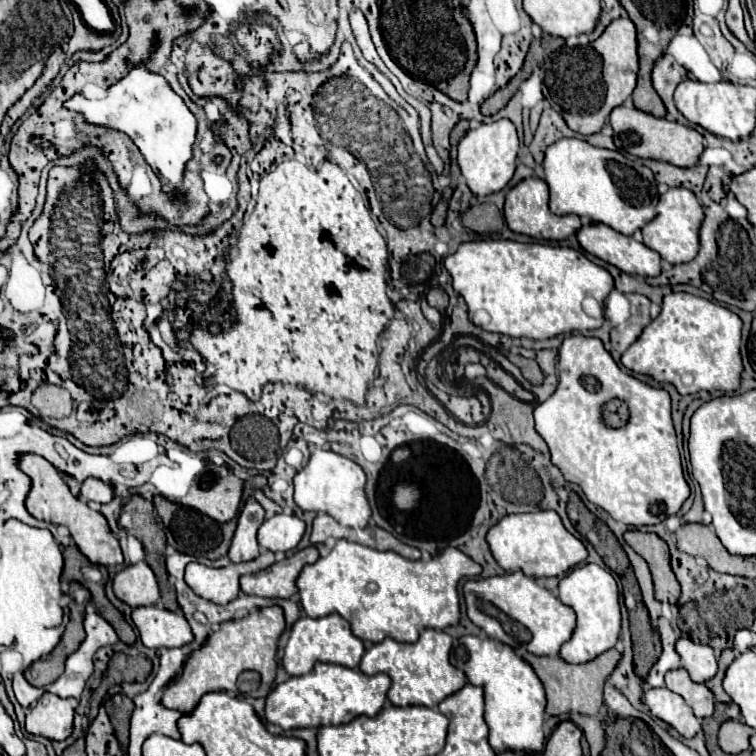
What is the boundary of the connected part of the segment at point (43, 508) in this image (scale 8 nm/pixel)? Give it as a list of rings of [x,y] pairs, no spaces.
[[[22,455],[20,457],[20,469],[30,475],[32,479],[32,489],[26,497],[26,509],[36,517],[46,523],[56,523],[56,525],[66,525],[78,545],[78,549],[94,563],[94,565],[122,565],[122,549],[118,545],[118,539],[112,535],[108,521],[102,513],[92,511],[84,501],[74,497],[70,493],[70,487],[66,481],[60,477],[56,467],[48,463],[40,455]]]

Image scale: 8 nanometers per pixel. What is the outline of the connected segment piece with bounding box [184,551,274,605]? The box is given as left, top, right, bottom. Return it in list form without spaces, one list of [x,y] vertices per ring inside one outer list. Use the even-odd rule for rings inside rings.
[[[262,551],[256,559],[248,563],[230,563],[228,567],[214,569],[206,567],[202,563],[188,563],[186,567],[186,583],[188,587],[202,599],[208,599],[216,605],[226,605],[234,601],[240,593],[240,583],[238,579],[246,573],[256,573],[274,563],[274,553],[272,551]]]

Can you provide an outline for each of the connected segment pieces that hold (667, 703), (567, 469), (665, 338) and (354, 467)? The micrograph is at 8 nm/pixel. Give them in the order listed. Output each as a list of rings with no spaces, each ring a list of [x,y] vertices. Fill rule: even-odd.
[[[666,687],[650,689],[646,691],[644,697],[650,713],[662,719],[664,723],[672,725],[684,739],[692,739],[702,729],[700,721],[694,717],[688,703],[680,695],[672,693],[670,689]]]
[[[580,333],[568,335],[560,347],[558,357],[560,383],[554,395],[544,403],[536,405],[534,419],[536,431],[548,443],[552,453],[552,463],[564,473],[566,481],[580,485],[586,499],[596,507],[602,507],[612,519],[628,527],[656,525],[676,515],[690,495],[690,487],[684,479],[680,451],[676,445],[676,431],[670,413],[670,395],[664,389],[650,387],[632,375],[626,375],[612,355],[604,349],[602,341],[596,337],[584,337]],[[608,399],[622,399],[630,409],[628,425],[620,429],[610,429],[602,425],[600,411]]]
[[[670,293],[664,297],[660,315],[644,329],[638,341],[634,341],[622,355],[622,365],[634,373],[648,375],[658,383],[670,383],[680,395],[692,395],[698,391],[736,391],[740,387],[742,357],[740,357],[740,329],[742,321],[730,309],[706,301],[690,293]]]
[[[314,449],[308,465],[294,477],[294,501],[304,511],[328,513],[346,527],[366,527],[372,515],[366,493],[366,475],[358,463],[326,449]]]

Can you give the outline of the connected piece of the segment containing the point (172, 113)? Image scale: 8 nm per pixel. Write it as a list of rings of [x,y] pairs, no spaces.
[[[146,65],[134,67],[122,83],[108,89],[108,97],[100,101],[90,101],[84,95],[74,95],[64,103],[66,109],[78,111],[86,121],[96,125],[106,125],[110,129],[126,133],[140,149],[150,167],[160,175],[164,191],[182,193],[182,169],[184,163],[192,159],[192,145],[196,137],[196,121],[188,111],[184,101],[170,89],[164,77],[154,75]]]

